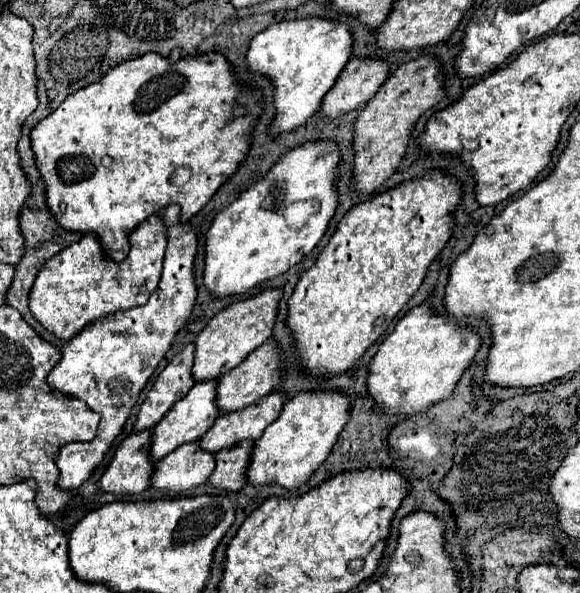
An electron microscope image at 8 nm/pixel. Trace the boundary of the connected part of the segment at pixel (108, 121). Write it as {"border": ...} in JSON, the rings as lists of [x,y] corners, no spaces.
{"border":[[[151,52],[151,54],[143,54],[141,58],[133,58],[133,60],[117,64],[99,82],[95,82],[91,86],[85,86],[85,90],[77,90],[75,94],[71,94],[61,104],[61,108],[57,108],[53,114],[43,118],[31,132],[31,146],[33,146],[35,158],[37,158],[37,168],[43,174],[43,180],[45,180],[47,206],[49,206],[51,214],[67,230],[83,232],[83,234],[87,234],[87,232],[97,234],[101,244],[103,244],[105,254],[109,258],[113,258],[115,262],[121,262],[129,254],[127,236],[131,234],[131,230],[135,230],[143,220],[147,220],[151,214],[161,212],[169,204],[181,204],[181,222],[189,222],[213,198],[213,194],[219,190],[219,186],[225,184],[237,172],[239,164],[247,160],[251,140],[253,140],[253,128],[255,128],[257,118],[263,114],[263,110],[261,110],[259,104],[255,104],[255,106],[251,106],[251,112],[247,116],[241,116],[241,118],[233,116],[233,104],[235,104],[237,96],[245,90],[247,88],[239,86],[233,64],[227,62],[227,58],[223,58],[223,54],[219,54],[219,52],[207,52],[207,54],[201,54],[201,56],[199,54],[197,56],[185,56],[177,62],[169,62],[167,58]]]}

